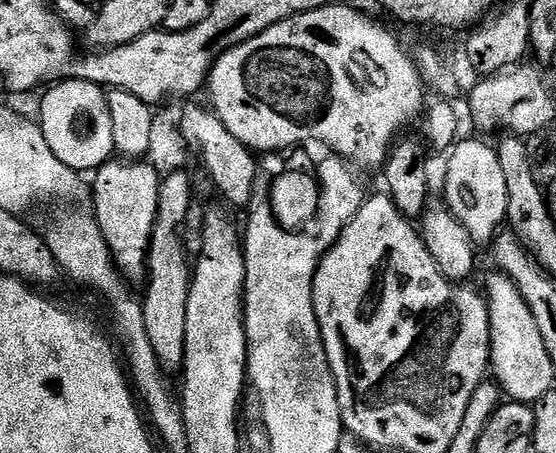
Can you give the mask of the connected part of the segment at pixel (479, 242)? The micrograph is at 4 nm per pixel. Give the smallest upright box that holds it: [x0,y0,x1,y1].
[443,138,507,247]

